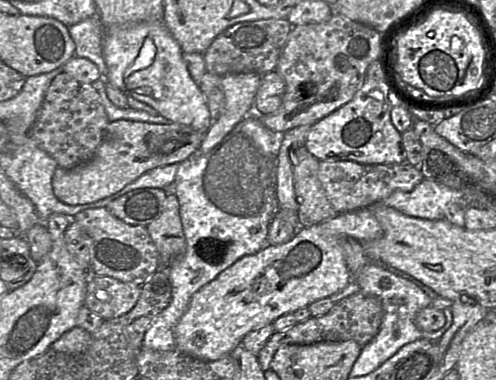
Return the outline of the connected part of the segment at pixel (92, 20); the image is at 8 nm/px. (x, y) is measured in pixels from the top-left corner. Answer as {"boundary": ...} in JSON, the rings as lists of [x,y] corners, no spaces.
{"boundary":[[[92,16],[68,27],[68,32],[75,44],[76,57],[92,61],[104,78],[107,67],[102,51],[103,25],[97,16]]]}

